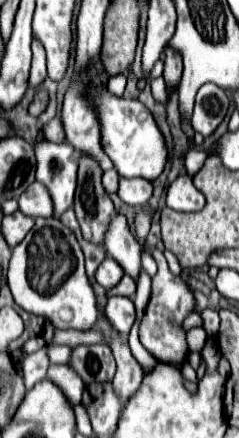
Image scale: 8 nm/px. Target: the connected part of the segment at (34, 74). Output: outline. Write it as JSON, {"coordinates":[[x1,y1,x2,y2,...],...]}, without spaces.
{"coordinates":[[32,40,32,68,30,68,30,86,40,86,42,80,46,78,46,54,44,46]]}

